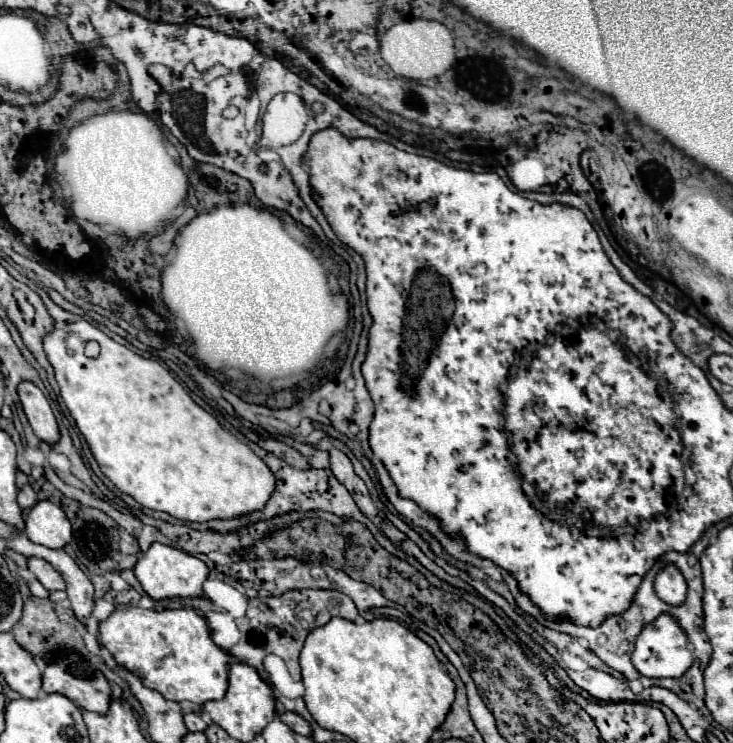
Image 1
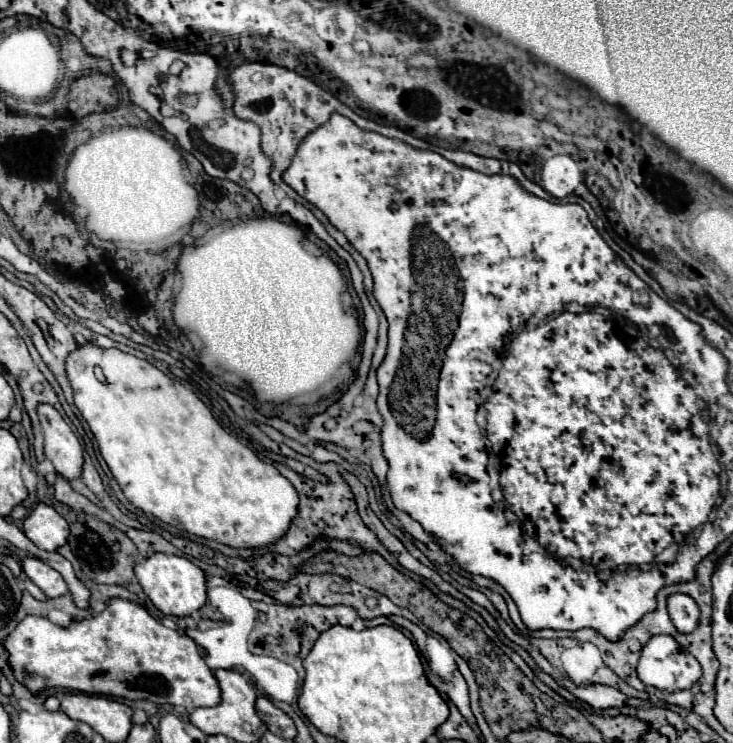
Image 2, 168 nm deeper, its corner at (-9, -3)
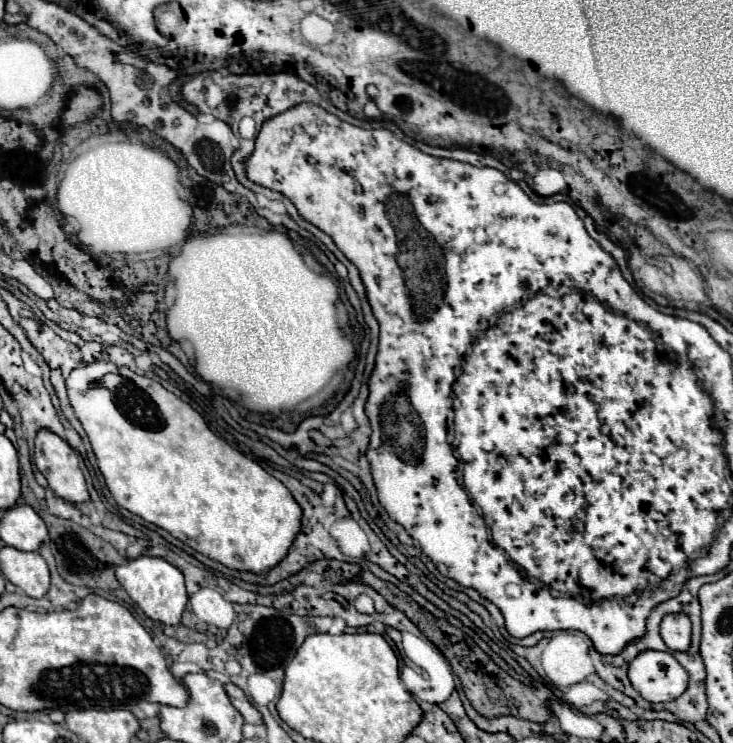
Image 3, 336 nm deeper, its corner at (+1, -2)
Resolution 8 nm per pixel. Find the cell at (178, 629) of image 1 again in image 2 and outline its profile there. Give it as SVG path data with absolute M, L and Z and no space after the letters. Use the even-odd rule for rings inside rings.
M113 597L105 611L87 619L73 619L67 627L51 623L47 617L27 615L17 627L1 639L3 649L7 651L7 663L17 681L21 681L33 695L43 693L45 689L65 689L73 693L99 695L111 699L127 701L151 701L157 705L181 705L185 709L213 707L221 703L221 689L213 671L205 665L203 655L199 653L197 643L179 635L173 629L167 629L163 623L155 621L143 607Z

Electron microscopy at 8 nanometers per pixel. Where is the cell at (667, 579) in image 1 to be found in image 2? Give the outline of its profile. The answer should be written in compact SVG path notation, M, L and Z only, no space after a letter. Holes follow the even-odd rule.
M671 595L667 599L669 617L679 633L693 633L699 625L699 607L689 595Z

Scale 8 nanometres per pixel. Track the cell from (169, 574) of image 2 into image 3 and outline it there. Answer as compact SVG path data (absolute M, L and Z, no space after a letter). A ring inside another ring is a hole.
M139 556L135 560L125 562L123 566L117 566L117 580L127 590L131 600L139 604L139 608L157 622L177 626L181 622L181 614L189 602L189 594L185 590L185 578L179 568L169 564L163 558L155 556Z

